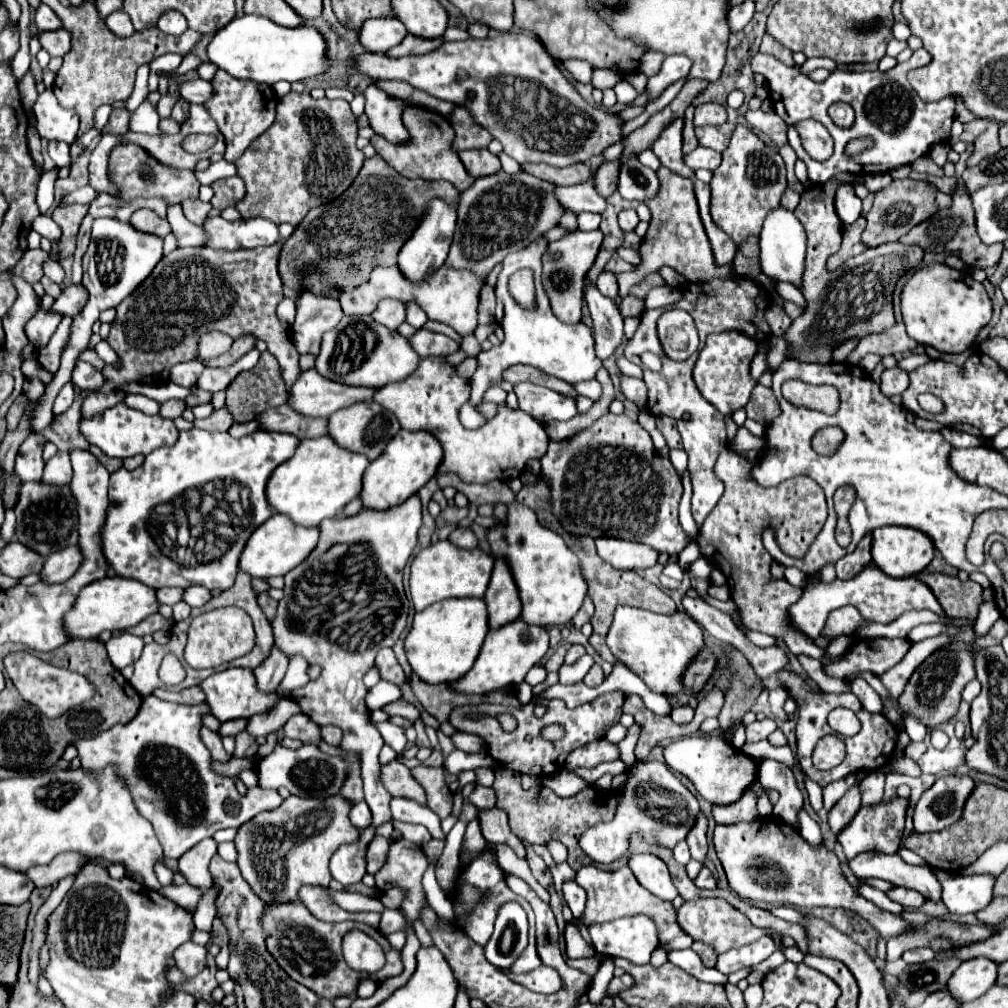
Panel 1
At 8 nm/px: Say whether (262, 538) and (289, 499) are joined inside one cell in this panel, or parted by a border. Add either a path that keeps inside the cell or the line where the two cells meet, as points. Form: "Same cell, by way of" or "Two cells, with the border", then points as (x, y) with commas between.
Two cells, with the border (273, 513), (283, 514), (285, 517), (288, 517), (289, 521), (292, 521), (295, 525), (305, 527), (319, 527)

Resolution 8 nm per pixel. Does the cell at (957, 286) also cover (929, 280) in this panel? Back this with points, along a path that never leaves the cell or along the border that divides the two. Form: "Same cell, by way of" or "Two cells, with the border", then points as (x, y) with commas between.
Same cell, by way of (942, 286)

